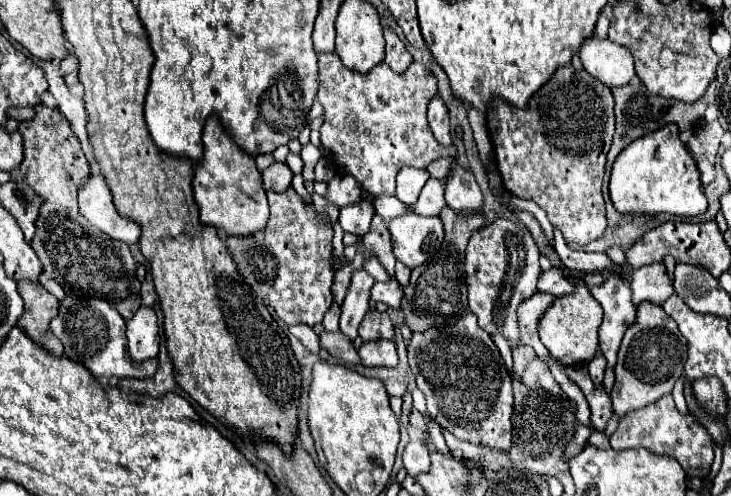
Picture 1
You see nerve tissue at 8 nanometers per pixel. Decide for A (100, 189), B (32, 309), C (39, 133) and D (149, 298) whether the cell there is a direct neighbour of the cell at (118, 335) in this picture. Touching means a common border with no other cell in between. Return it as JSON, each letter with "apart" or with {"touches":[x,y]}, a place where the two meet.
{"A":"apart","B":{"touches":[53,332]},"C":{"touches":[100,299]},"D":"apart"}

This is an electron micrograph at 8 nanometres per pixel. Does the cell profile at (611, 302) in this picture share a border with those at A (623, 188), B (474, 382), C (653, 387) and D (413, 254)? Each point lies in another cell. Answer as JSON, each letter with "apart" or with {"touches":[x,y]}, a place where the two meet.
{"A":"apart","B":"apart","C":{"touches":[623,336]},"D":"apart"}

